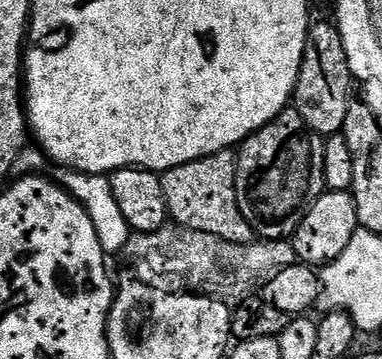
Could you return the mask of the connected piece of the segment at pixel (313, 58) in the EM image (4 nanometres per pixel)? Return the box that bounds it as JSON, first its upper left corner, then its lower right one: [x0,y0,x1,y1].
[292,21,352,136]

